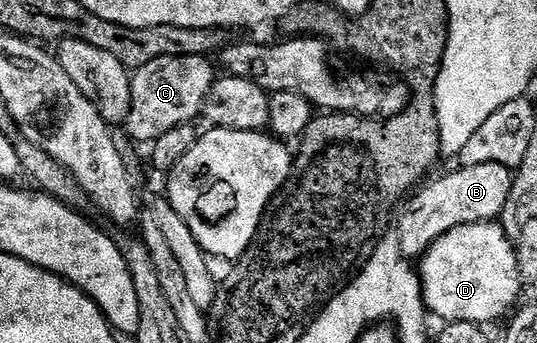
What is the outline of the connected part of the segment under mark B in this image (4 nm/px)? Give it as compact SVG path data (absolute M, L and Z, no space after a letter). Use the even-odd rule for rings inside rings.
M474 164L460 166L453 174L444 174L441 178L434 179L429 186L421 185L407 199L403 207L404 215L402 215L403 210L399 215L401 218L398 237L400 251L405 259L419 259L431 248L434 240L438 240L443 234L462 224L499 219L506 204L506 196L510 196L512 175L513 171L502 164Z

